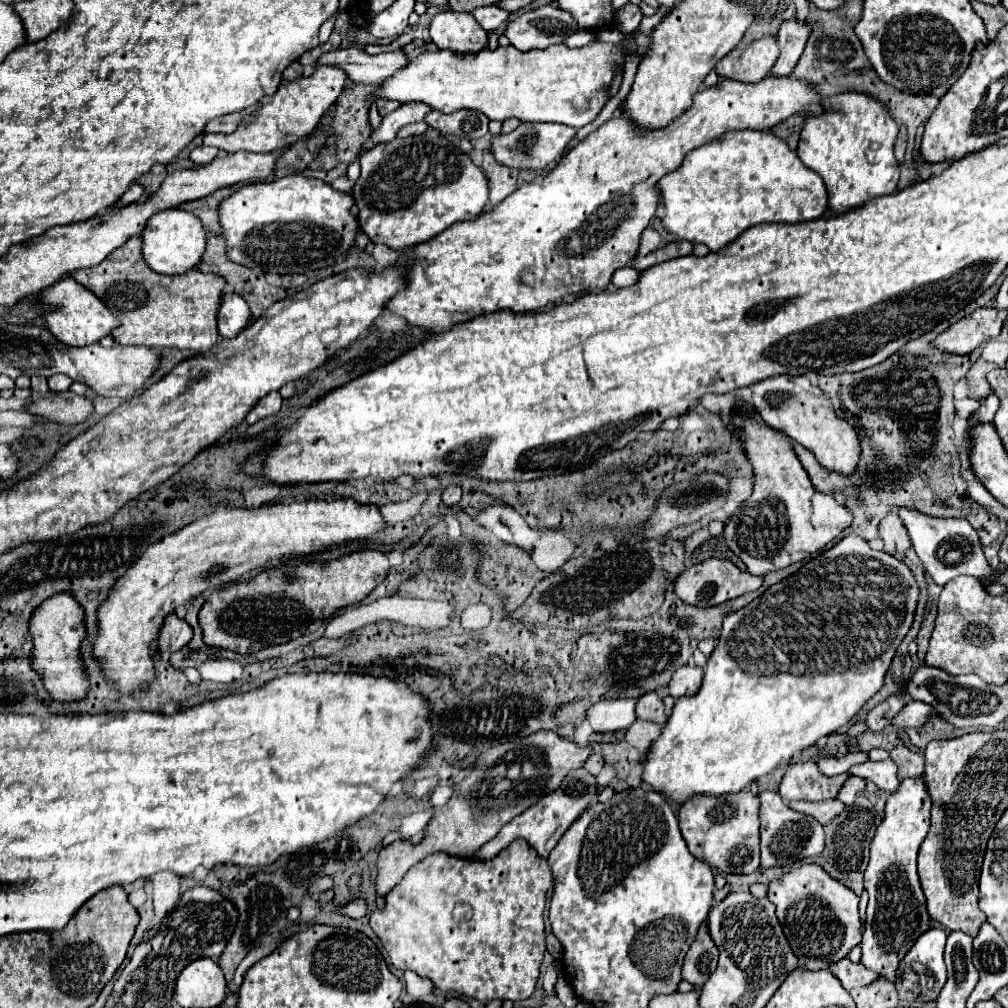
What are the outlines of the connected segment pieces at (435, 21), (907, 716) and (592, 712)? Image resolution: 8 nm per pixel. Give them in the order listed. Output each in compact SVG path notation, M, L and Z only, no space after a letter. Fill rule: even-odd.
M440 11L430 21L430 39L438 49L448 49L458 55L476 55L488 45L488 35L480 25L474 21L470 13L458 13L458 11Z
M908 699L904 705L904 711L892 719L892 725L894 727L920 727L922 723L926 723L926 717L930 717L932 713L934 713L932 707L920 701Z
M612 699L594 703L586 711L586 721L594 731L618 731L636 721L636 699Z

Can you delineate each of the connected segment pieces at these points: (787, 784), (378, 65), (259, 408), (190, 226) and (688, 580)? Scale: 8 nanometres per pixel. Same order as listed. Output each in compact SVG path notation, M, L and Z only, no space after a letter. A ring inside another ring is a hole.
M814 761L808 763L794 763L780 785L780 797L784 801L804 799L804 801L822 801L834 799L848 775L834 775L826 777L818 771Z
M348 47L348 49L334 49L322 53L316 61L316 67L332 65L344 69L346 77L352 83L364 85L380 85L380 81L388 79L394 71L406 65L406 55L402 51L388 51L378 55L368 55L364 49Z
M272 391L272 393L268 393L250 413L248 413L248 417L246 417L246 423L256 423L256 421L260 421L260 419L264 419L264 417L268 417L268 415L274 415L274 413L278 413L280 411L280 405L282 405L282 397L280 397L280 393L278 391Z
M166 209L150 217L144 227L142 237L142 257L148 267L162 275L182 275L188 269L196 267L206 249L206 231L198 217L182 209Z
M706 559L702 563L692 565L690 569L684 569L676 581L674 581L674 593L678 599L682 599L688 605L694 607L714 607L720 603L726 603L734 597L740 597L744 593L756 591L762 585L762 577L750 575L748 571L740 571L732 561L728 559Z

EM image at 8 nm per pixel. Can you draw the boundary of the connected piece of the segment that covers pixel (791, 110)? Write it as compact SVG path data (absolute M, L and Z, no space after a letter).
M768 75L760 83L720 79L718 85L698 91L692 107L664 129L640 129L632 119L614 115L576 143L542 183L528 183L508 195L492 211L482 213L474 221L450 225L442 235L402 253L394 261L394 267L406 267L404 289L388 301L386 309L404 317L410 325L446 331L482 313L500 309L528 313L544 309L548 303L560 303L568 295L580 295L584 289L602 291L608 287L612 273L626 267L638 251L640 235L652 221L660 203L654 189L656 181L676 171L692 149L730 131L770 131L796 113L804 117L822 115L822 101L824 95L820 95L812 83L804 83L796 77Z

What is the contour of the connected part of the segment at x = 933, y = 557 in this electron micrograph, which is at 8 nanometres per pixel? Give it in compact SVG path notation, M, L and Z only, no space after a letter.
M898 509L898 517L902 519L904 527L908 529L908 535L912 539L914 551L920 557L926 573L934 579L936 585L946 585L958 575L972 575L976 579L986 579L994 573L994 569L988 565L978 533L974 527L964 519L942 519L942 517L928 517L926 513L920 513L916 509Z

